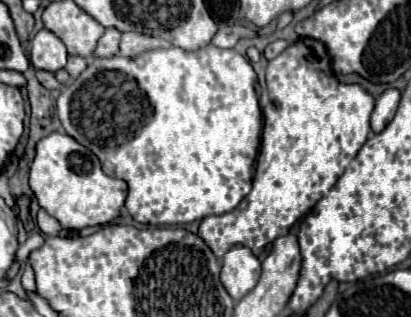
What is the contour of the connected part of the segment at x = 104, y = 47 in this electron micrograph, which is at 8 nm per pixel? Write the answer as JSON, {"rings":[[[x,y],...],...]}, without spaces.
{"rings":[[[108,27],[106,33],[100,37],[98,47],[94,51],[96,57],[112,57],[118,53],[118,45],[120,45],[120,31],[116,31],[114,27]]]}

